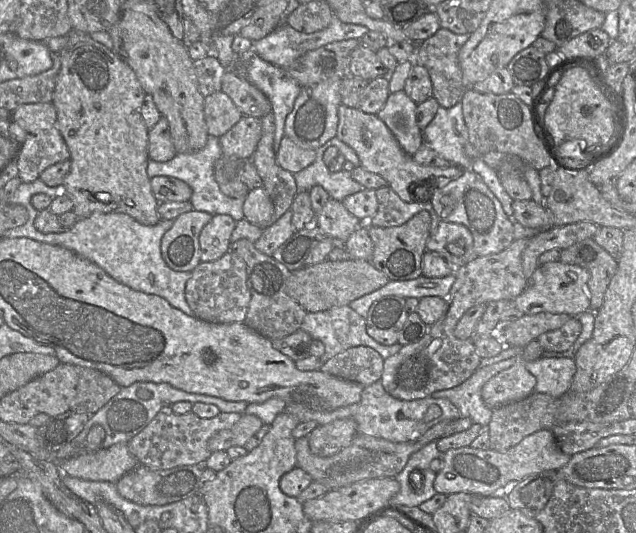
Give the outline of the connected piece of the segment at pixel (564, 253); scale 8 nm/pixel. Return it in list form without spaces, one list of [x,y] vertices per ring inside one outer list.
[[[587,238],[560,250],[559,261],[580,266],[588,272],[587,292],[590,311],[595,314],[601,307],[605,291],[617,272],[617,260],[600,247],[593,238]]]

